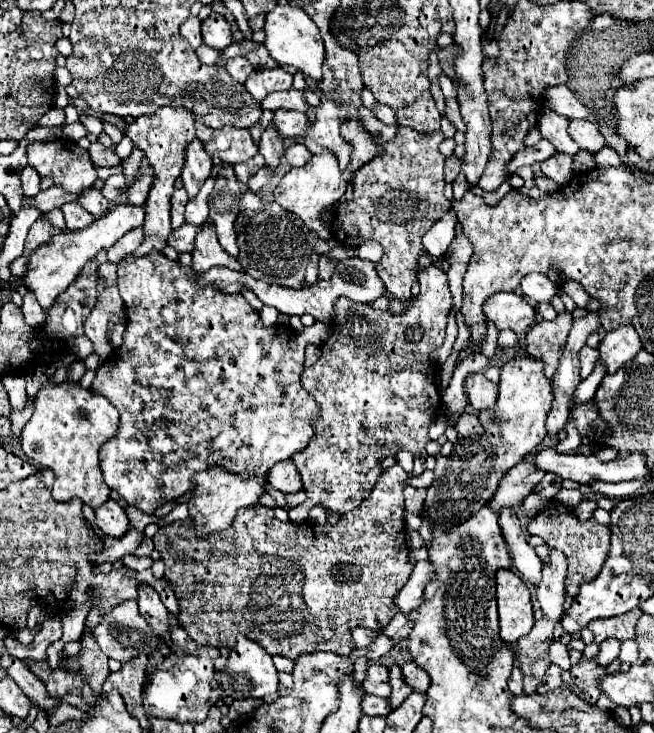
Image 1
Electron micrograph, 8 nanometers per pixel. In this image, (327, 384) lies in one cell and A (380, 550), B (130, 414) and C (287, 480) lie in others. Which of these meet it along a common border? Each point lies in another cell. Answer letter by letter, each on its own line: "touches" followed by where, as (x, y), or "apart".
A: touches (365, 498)
B: touches (313, 418)
C: touches (298, 472)

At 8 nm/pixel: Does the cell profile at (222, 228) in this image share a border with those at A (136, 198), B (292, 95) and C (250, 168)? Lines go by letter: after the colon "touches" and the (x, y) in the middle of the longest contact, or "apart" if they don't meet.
A: apart
B: apart
C: touches (234, 174)

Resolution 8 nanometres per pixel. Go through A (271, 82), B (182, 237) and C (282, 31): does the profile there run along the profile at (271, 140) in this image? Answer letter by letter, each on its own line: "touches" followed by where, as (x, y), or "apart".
A: apart
B: apart
C: apart

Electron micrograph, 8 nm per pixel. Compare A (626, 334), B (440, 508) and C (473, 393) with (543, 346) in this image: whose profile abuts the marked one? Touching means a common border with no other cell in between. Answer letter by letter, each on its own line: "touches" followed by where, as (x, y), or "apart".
A: apart
B: touches (542, 366)
C: apart

